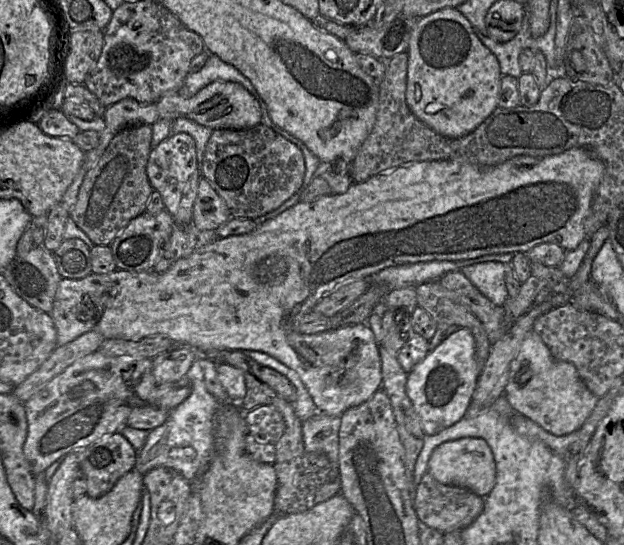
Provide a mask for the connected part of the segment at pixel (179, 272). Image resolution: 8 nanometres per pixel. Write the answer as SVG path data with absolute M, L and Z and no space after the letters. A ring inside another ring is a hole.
M580 147L546 157L517 156L492 167L480 167L460 160L423 161L402 165L377 174L364 182L354 182L344 193L331 193L310 202L299 202L276 217L258 224L250 233L216 238L210 242L201 243L190 256L179 259L164 273L159 274L153 270L142 272L115 270L107 274L91 273L82 279L63 278L58 285L50 312L57 331L57 346L65 345L89 331L96 331L105 340L114 338L140 340L148 336L165 335L176 346L187 346L198 353L220 350L261 351L276 358L299 375L320 412L330 416L341 416L347 409L366 402L381 389L379 345L367 324L349 325L316 334L302 334L295 330L295 324L299 318L312 312L315 305L337 286L370 278L389 267L429 261L460 261L490 254L527 253L542 243L557 244L565 251L574 250L582 240L587 238L584 220L604 170L604 163L599 158Z

